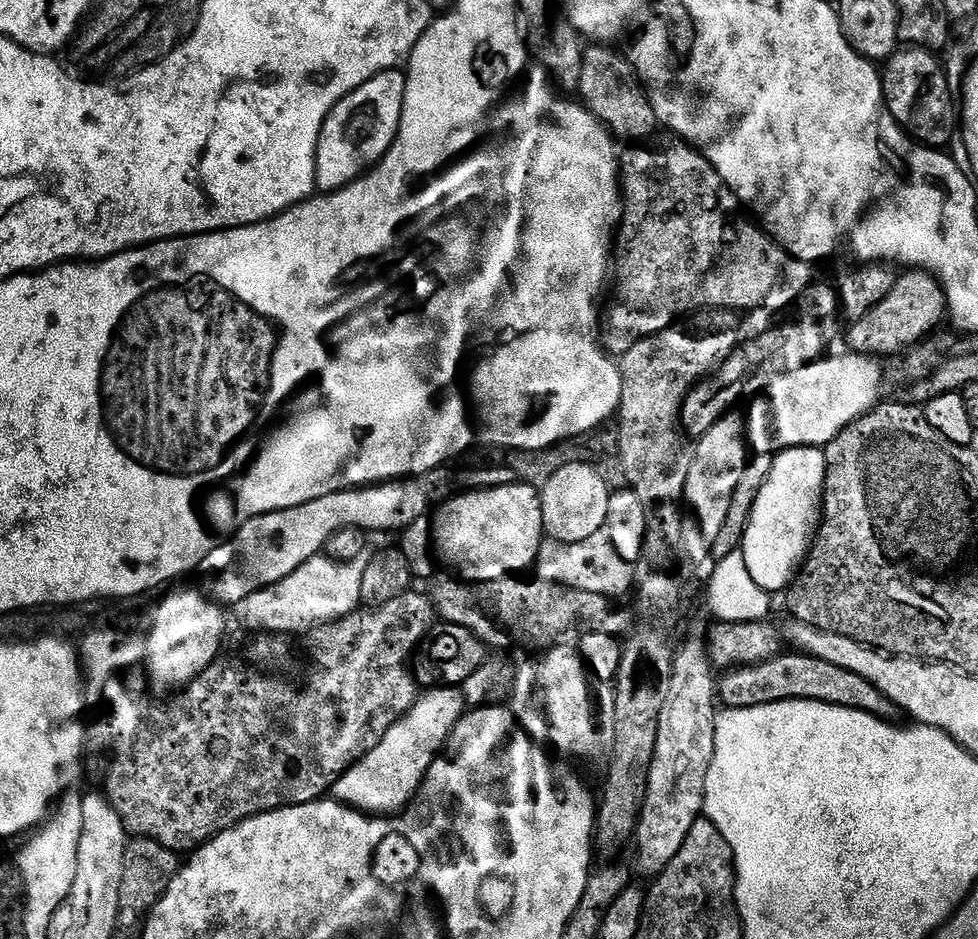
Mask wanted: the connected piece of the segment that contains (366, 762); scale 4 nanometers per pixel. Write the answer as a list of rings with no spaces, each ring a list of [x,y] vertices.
[[[433,688],[427,696],[428,704],[417,703],[410,718],[398,721],[374,750],[341,774],[334,789],[335,799],[369,814],[395,814],[412,803],[428,767],[436,761],[466,711],[463,695],[456,688]]]

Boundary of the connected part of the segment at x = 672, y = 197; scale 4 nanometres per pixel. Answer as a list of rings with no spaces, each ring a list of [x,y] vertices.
[[[663,134],[664,136],[657,135],[655,137],[656,145],[653,148],[640,148],[644,146],[636,146],[633,152],[625,151],[622,156],[623,163],[626,167],[623,169],[622,172],[622,195],[624,197],[624,218],[620,221],[618,225],[618,255],[615,257],[614,260],[614,284],[616,280],[616,293],[612,296],[612,304],[613,308],[609,310],[607,309],[606,312],[606,348],[609,353],[613,357],[619,358],[624,355],[626,350],[630,350],[630,346],[634,346],[640,341],[642,338],[646,338],[647,336],[653,336],[654,334],[658,334],[662,330],[666,330],[667,328],[672,327],[673,324],[677,323],[681,318],[687,317],[689,314],[695,314],[701,310],[707,310],[709,308],[726,308],[729,310],[741,310],[740,308],[769,308],[772,312],[780,312],[783,308],[788,308],[797,303],[799,301],[800,295],[806,291],[812,283],[817,279],[816,272],[811,263],[806,260],[800,260],[797,256],[791,256],[789,252],[786,251],[781,244],[776,243],[775,240],[772,239],[771,236],[768,235],[767,231],[755,219],[749,218],[747,215],[740,216],[740,212],[742,213],[742,205],[740,203],[739,198],[735,196],[732,192],[732,187],[729,186],[724,179],[722,178],[722,174],[718,174],[718,170],[714,170],[714,166],[707,160],[698,151],[698,149],[693,148],[688,141],[682,139],[681,136],[675,134]]]

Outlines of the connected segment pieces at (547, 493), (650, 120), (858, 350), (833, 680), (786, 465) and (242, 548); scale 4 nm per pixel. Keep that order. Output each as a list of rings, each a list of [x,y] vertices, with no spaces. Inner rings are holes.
[[[574,463],[564,466],[540,490],[545,535],[562,542],[582,542],[607,525],[611,487],[595,465]]]
[[[592,42],[585,47],[578,96],[584,107],[590,109],[601,124],[607,124],[609,132],[621,141],[640,142],[643,136],[651,137],[657,131],[654,106],[640,83],[639,74],[619,47],[603,42]]]
[[[908,270],[897,275],[894,290],[866,314],[866,318],[851,321],[848,344],[853,353],[862,356],[896,356],[925,343],[940,323],[945,323],[948,299],[944,287],[931,272]]]
[[[799,650],[785,651],[761,664],[727,669],[718,680],[718,700],[724,708],[753,708],[783,700],[813,700],[830,706],[862,710],[889,722],[895,721],[898,716],[896,704],[886,698],[878,686],[866,682],[866,678],[858,674],[850,674],[850,670],[842,670],[842,666],[822,662],[822,658],[814,658]]]
[[[786,448],[775,453],[766,486],[754,502],[742,551],[750,578],[769,594],[783,593],[796,578],[822,519],[826,458],[820,448]]]
[[[401,478],[363,488],[348,488],[345,492],[314,498],[314,502],[306,502],[297,508],[255,516],[200,561],[199,571],[204,572],[203,591],[221,606],[243,605],[250,594],[277,584],[282,578],[294,574],[294,570],[310,558],[321,555],[328,539],[338,530],[363,528],[369,534],[395,533],[425,516],[429,508],[419,483],[412,478]]]

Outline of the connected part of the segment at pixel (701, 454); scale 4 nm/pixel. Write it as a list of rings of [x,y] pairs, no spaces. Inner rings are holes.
[[[729,414],[714,422],[714,426],[710,426],[710,430],[694,444],[692,465],[690,474],[686,477],[684,491],[684,502],[690,509],[690,514],[685,515],[679,546],[683,559],[685,556],[692,564],[700,564],[711,557],[714,538],[718,538],[722,522],[726,522],[726,510],[730,510],[734,486],[738,486],[738,478],[742,478],[742,470],[750,459],[746,420],[743,415],[736,415]]]

